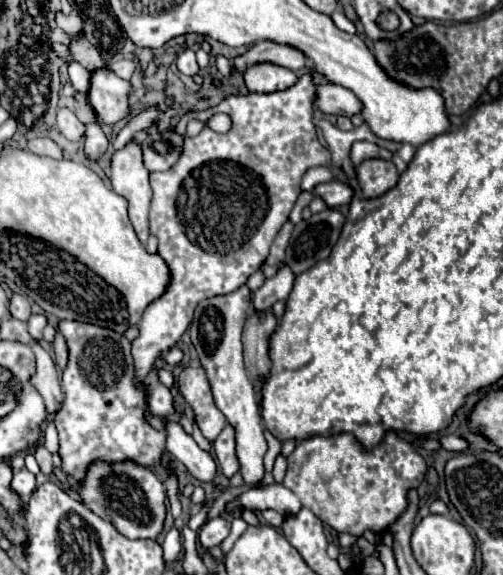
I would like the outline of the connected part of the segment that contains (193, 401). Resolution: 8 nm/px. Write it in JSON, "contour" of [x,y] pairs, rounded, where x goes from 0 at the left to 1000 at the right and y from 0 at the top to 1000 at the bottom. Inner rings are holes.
{"contour":[[[368,640],[356,650],[352,668],[372,703],[380,703],[380,710],[388,713],[388,727],[404,758],[416,769],[423,769],[451,734],[447,734],[447,720],[439,720],[439,713],[423,699],[423,685],[419,685],[419,671],[416,671],[408,643]]]}

